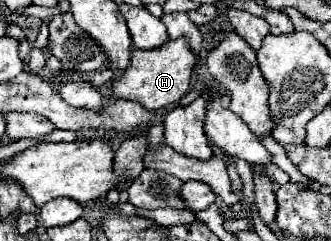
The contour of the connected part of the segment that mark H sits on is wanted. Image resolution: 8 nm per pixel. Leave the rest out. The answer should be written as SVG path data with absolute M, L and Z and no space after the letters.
M186 37L168 41L164 47L152 51L134 49L128 71L124 71L120 77L114 79L112 99L130 99L140 103L142 107L148 107L148 111L158 111L162 107L176 105L190 87L190 75L194 65L196 65L196 57Z

